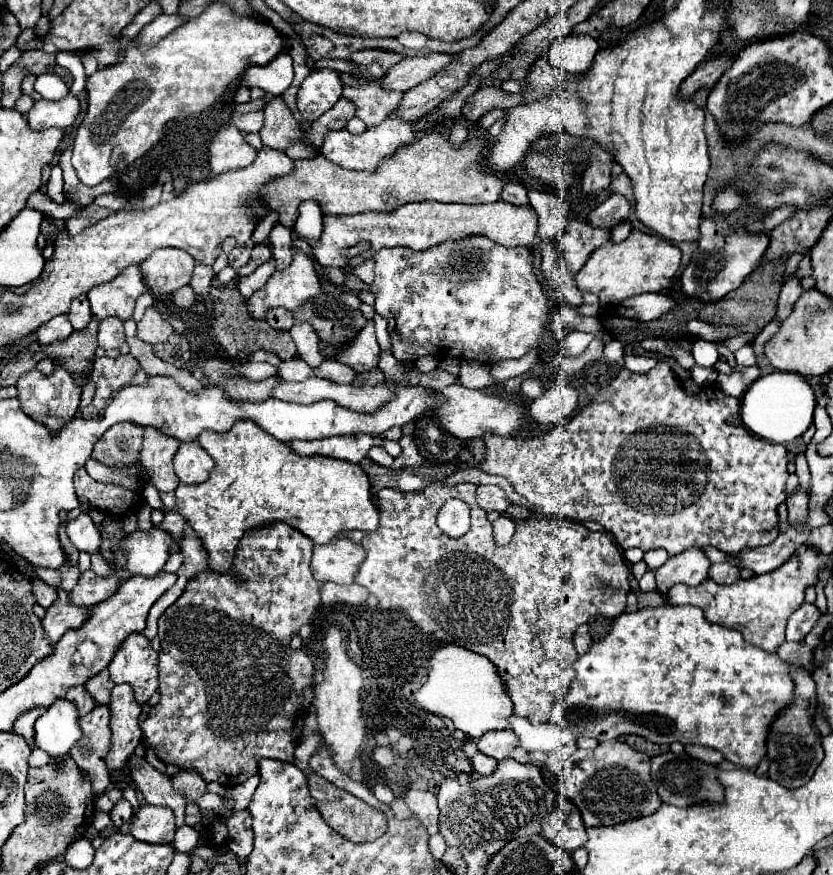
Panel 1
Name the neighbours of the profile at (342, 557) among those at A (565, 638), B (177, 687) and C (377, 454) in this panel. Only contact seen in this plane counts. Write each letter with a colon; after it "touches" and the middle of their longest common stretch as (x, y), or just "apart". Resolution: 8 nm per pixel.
A: touches (362, 562)
B: touches (311, 567)
C: apart

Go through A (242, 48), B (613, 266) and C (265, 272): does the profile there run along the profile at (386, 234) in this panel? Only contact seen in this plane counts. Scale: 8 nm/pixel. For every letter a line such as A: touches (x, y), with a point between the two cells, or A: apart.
A: apart
B: touches (576, 285)
C: apart

